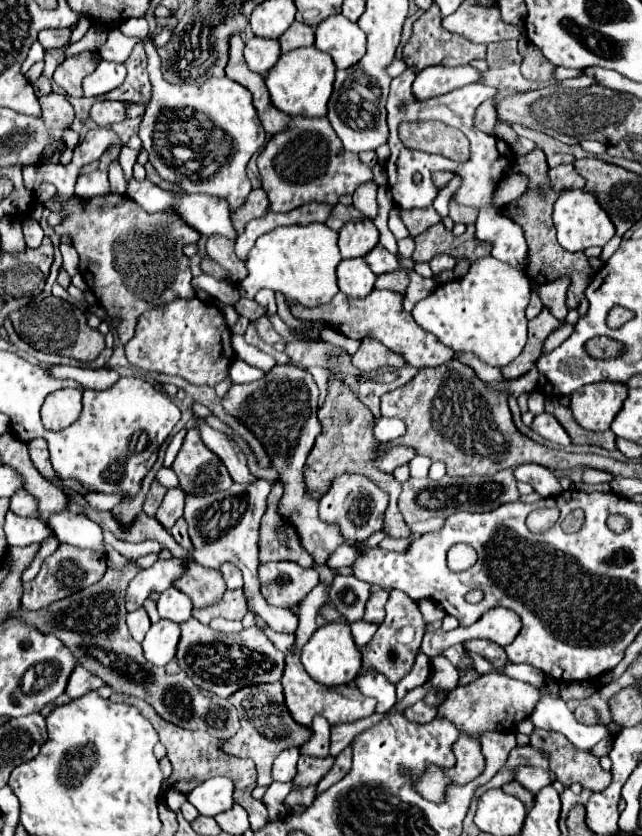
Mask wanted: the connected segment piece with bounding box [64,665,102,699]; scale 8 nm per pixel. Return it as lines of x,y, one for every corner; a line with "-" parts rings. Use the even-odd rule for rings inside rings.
76,665
76,671
72,671
72,677
68,677
68,689
66,689
64,693
66,693
68,697
76,699
76,697
82,697
82,695
86,695
88,691
100,689
100,687
102,687
102,681
100,681
96,675
88,673
84,667

